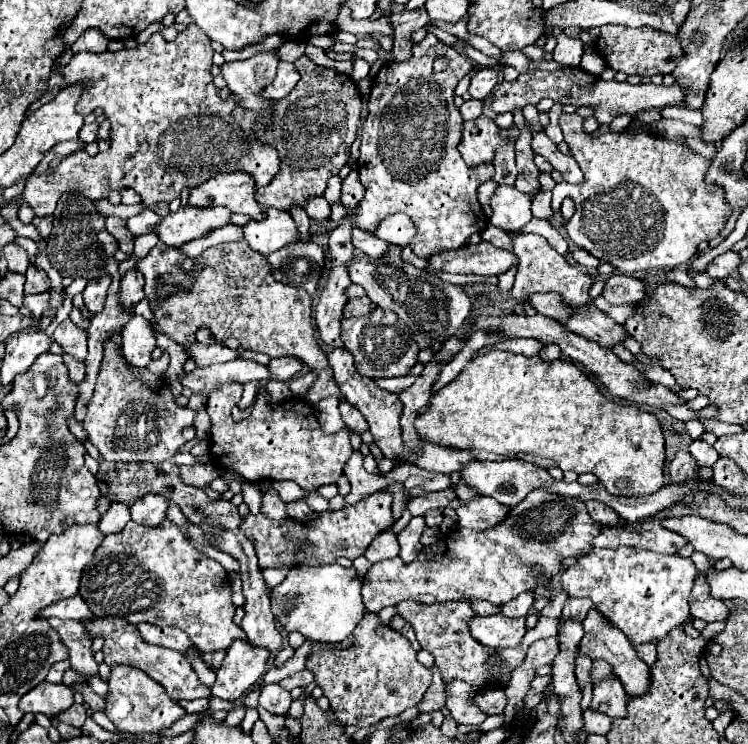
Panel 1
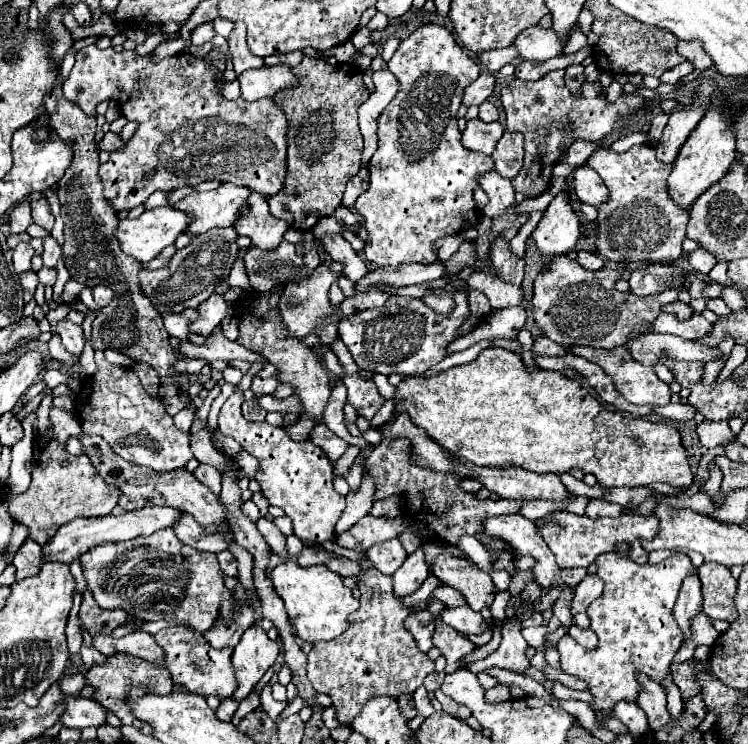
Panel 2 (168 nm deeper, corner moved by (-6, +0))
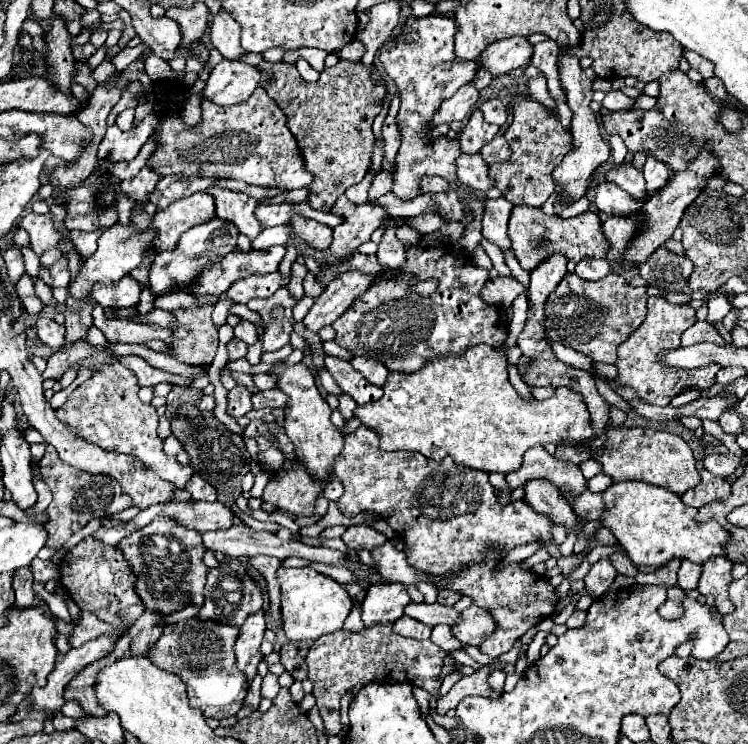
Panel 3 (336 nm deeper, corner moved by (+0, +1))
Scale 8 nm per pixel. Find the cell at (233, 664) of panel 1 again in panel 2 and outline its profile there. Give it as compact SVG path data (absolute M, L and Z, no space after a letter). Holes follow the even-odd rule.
M250 627L244 631L240 643L234 647L232 663L238 679L236 701L248 697L256 683L264 677L270 665L276 661L280 647L276 641L270 641L262 627Z

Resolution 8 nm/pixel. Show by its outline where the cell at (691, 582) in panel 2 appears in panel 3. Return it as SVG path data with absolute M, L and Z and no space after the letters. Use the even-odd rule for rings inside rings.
M682 560L678 568L678 586L682 590L694 590L702 572L702 564L694 564L690 560Z

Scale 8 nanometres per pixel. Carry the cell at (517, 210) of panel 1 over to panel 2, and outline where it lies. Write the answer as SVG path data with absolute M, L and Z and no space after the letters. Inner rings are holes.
M496 169L482 173L476 181L482 187L482 191L490 197L490 203L484 207L484 213L488 217L500 217L500 215L508 213L508 209L512 209L512 205L516 205L512 183L506 177L502 177Z

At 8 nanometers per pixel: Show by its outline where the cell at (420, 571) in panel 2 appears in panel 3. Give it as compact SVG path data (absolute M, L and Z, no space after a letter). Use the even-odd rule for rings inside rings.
M378 582L368 588L362 602L362 622L372 626L378 622L396 622L402 614L410 596L404 584Z

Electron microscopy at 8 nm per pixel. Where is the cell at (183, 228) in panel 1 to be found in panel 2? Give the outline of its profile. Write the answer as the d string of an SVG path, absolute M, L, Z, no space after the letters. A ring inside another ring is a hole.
M156 207L156 209L150 209L150 211L144 211L138 219L120 219L116 231L114 231L114 237L118 239L120 243L120 249L134 257L136 261L140 263L148 263L152 261L164 247L168 245L174 245L176 237L186 229L190 217L186 213L180 213L172 207Z

